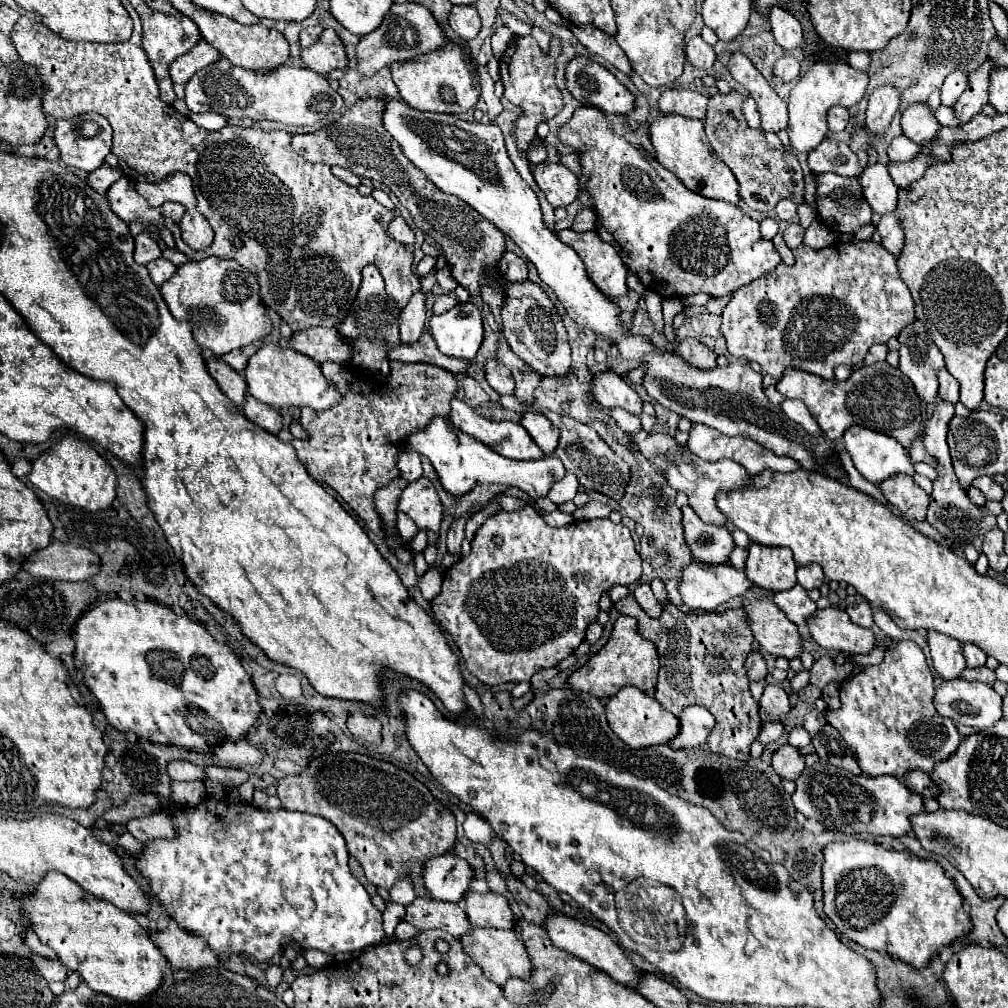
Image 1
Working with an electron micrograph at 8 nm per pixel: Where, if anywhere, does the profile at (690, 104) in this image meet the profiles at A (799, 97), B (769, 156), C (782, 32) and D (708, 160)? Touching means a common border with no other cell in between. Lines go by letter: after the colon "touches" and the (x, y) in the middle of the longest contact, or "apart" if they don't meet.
A: apart
B: touches (706, 108)
C: apart
D: touches (683, 116)

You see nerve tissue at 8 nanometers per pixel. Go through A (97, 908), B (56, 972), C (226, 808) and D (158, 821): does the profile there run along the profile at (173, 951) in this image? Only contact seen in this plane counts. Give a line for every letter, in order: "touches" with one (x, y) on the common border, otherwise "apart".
A: touches (160, 951)
B: apart
C: touches (199, 936)
D: apart

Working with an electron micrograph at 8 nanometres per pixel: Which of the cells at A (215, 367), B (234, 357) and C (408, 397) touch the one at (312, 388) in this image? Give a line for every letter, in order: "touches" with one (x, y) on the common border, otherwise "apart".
A: touches (245, 382)
B: touches (249, 358)
C: touches (333, 384)

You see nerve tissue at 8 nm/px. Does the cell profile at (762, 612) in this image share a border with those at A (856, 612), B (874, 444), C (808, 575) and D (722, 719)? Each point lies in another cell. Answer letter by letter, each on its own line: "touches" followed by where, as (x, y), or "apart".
A: apart
B: apart
C: apart
D: touches (747, 623)

